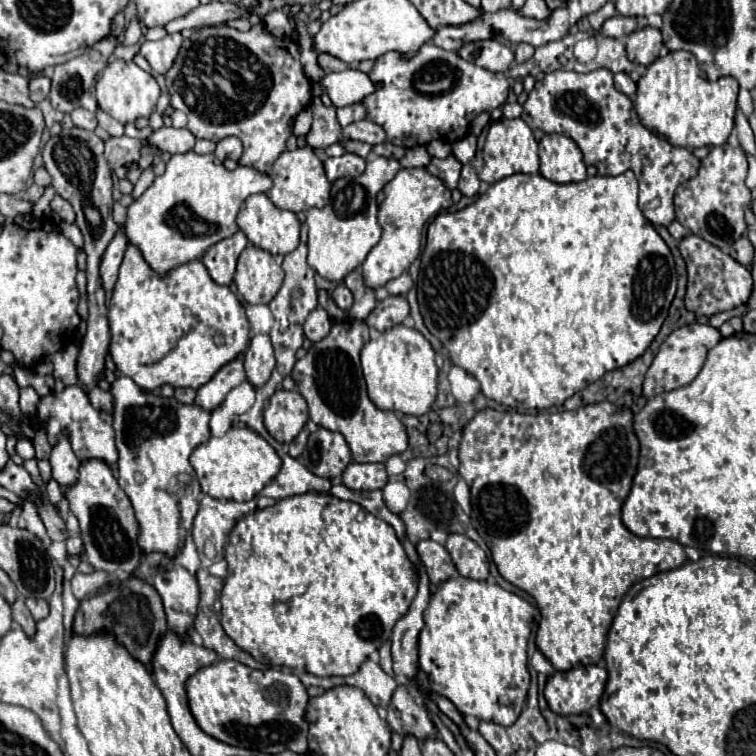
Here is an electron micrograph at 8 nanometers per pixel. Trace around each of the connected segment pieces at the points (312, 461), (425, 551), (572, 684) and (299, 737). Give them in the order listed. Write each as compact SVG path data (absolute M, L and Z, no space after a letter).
M319 427L309 435L307 449L299 461L319 477L335 479L341 477L345 467L351 463L351 451L341 433Z
M425 539L425 541L417 543L417 553L419 553L421 563L427 569L431 583L439 585L441 581L455 575L455 565L453 565L453 561L443 545L439 545L431 539Z
M599 665L557 671L549 677L545 699L557 715L579 715L599 705L607 673Z
M215 661L213 665L201 667L195 675L191 675L185 681L185 691L189 699L189 709L197 721L197 725L217 741L223 741L227 745L245 747L245 749L257 749L263 753L283 753L293 751L299 755L307 753L307 705L309 695L301 679L293 673L283 673L279 669L251 669L237 661Z

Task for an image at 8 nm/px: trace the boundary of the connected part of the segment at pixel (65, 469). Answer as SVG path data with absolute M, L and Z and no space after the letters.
M61 439L53 449L51 449L51 457L49 463L53 467L53 479L63 487L73 487L79 479L79 459L75 457L75 453L69 447L67 439Z

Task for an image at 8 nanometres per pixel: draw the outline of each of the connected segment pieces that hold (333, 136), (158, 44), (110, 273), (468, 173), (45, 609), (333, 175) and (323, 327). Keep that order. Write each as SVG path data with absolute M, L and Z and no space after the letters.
M319 97L311 101L313 127L307 133L307 145L313 149L327 149L333 143L341 141L341 125L337 123L335 107L325 107Z
M173 33L173 35L165 35L159 41L143 41L139 53L149 61L155 73L165 75L167 69L173 65L181 49L181 43L183 43L181 33Z
M117 233L113 237L113 241L109 243L109 247L107 247L105 255L103 255L103 261L101 261L101 279L103 279L105 289L115 287L125 249L127 249L127 239L125 239L123 233Z
M469 163L463 165L463 169L461 169L461 179L459 179L459 187L457 187L457 189L459 189L463 195L473 197L473 195L477 195L479 185L481 185L481 181L479 181L473 165L469 165Z
M27 599L25 605L31 611L31 615L33 615L35 621L41 621L41 619L45 619L49 615L49 605L43 599Z
M345 153L341 157L329 157L325 161L325 173L329 181L341 179L341 177L357 177L365 171L365 161L359 155Z
M317 307L317 309L307 317L303 329L305 329L305 337L307 337L311 343L321 341L321 339L331 331L331 319L329 319L327 311L321 309L321 307Z

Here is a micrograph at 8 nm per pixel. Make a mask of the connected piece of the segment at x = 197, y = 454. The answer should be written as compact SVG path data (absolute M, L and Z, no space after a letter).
M231 427L223 437L211 437L191 453L191 465L197 473L203 493L215 499L251 501L281 469L275 449L249 427Z

